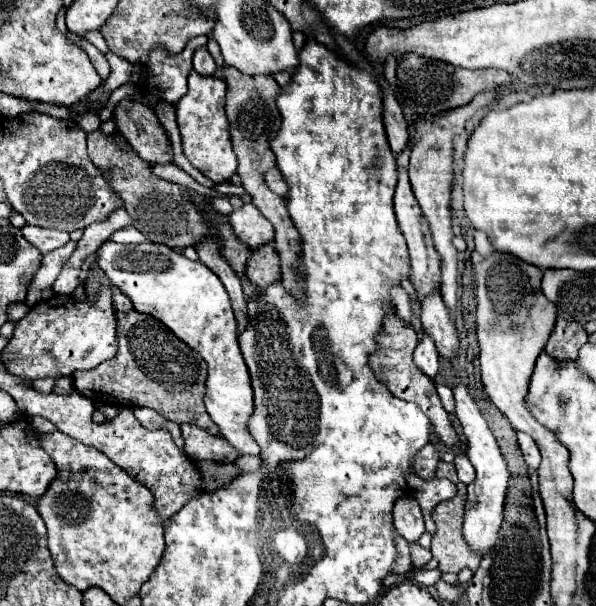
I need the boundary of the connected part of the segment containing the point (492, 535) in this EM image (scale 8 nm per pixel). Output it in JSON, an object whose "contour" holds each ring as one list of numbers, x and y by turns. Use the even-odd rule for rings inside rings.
{"contour":[[458,380,458,384,452,388,452,394,456,398,456,416,462,424,466,438,468,438,466,456,476,470,476,480,472,484,468,484,468,500,466,500,466,514,464,514,464,538,476,552,486,554,498,540,498,530,502,524,504,498,506,498,506,488,510,482,510,472,506,468,506,460,502,458,496,438,494,438,492,430,488,428,484,414,478,410,474,398,470,396,468,386,462,380]]}

